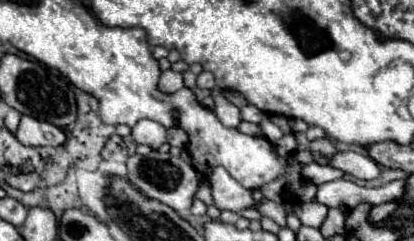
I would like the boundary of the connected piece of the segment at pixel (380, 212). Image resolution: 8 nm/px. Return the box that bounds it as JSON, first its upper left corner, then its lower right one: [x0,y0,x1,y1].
[370,203,398,223]

